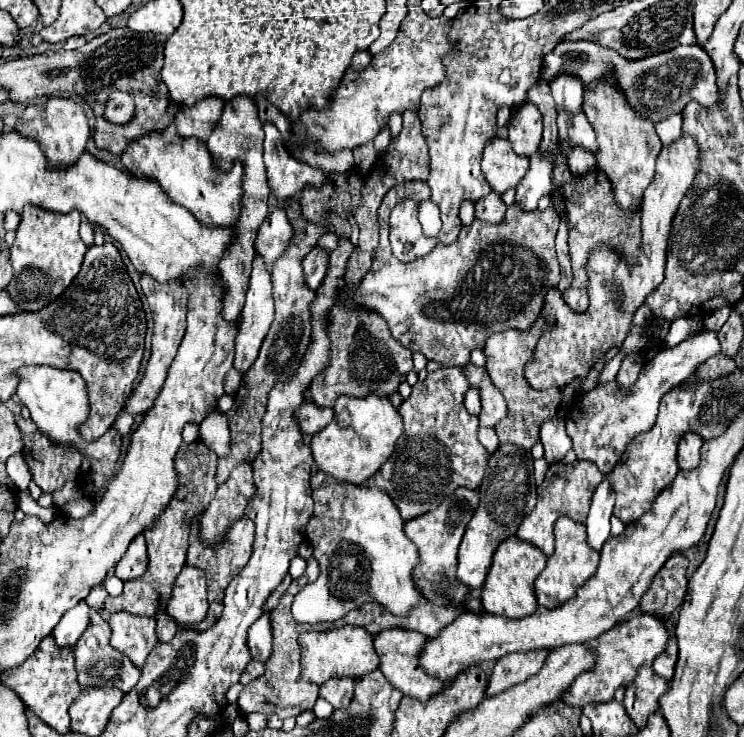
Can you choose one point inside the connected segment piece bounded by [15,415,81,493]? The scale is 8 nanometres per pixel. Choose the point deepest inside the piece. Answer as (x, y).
(51, 468)

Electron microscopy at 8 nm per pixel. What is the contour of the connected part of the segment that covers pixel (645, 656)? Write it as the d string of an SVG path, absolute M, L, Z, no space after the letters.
M649 613L627 617L619 625L615 625L615 629L611 629L611 633L603 633L601 641L589 641L591 647L597 649L597 665L595 665L597 669L581 673L575 679L575 685L571 685L569 693L565 693L563 701L571 703L571 705L579 705L579 707L611 701L613 693L619 687L631 685L631 681L635 681L639 669L643 665L651 665L653 659L665 651L669 639L671 639L671 631L669 631L665 619L661 619L657 615L649 615Z

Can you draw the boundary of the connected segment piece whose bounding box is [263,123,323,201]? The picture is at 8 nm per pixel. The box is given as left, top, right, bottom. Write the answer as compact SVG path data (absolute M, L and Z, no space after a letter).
M265 123L263 129L265 129L265 167L267 167L267 181L269 181L269 189L275 195L275 199L277 201L291 201L309 183L312 183L313 187L321 187L323 171L321 169L313 169L307 163L295 159L289 153L289 149L283 145L283 137L281 137L279 129L273 123Z

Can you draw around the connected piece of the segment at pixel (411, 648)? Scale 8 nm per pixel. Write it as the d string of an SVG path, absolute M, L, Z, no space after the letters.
M393 627L393 629L385 629L381 633L377 633L373 637L375 641L375 649L377 649L377 655L379 655L379 669L381 673L387 677L387 681L391 685L395 685L395 689L399 689L403 695L407 697L415 697L419 701L427 701L429 697L433 697L441 687L445 687L447 683L441 683L441 681L435 681L433 677L427 677L423 673L423 669L419 667L419 661L417 661L417 655L419 655L419 649L423 647L423 641L425 641L425 635L417 633L417 631L409 631L409 629L401 629L401 627Z

